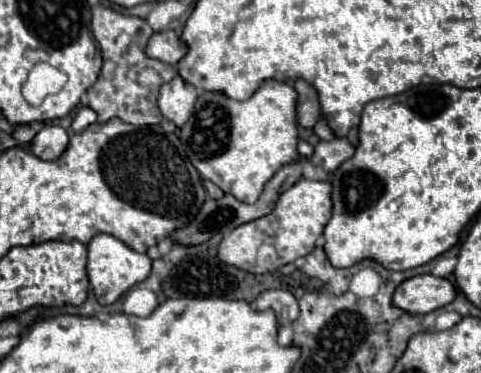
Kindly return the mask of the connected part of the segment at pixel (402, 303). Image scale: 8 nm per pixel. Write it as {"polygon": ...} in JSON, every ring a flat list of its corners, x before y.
{"polygon":[[415,275,405,279,393,295,393,305,409,313,429,313,455,299,455,287,451,281,435,275]]}

